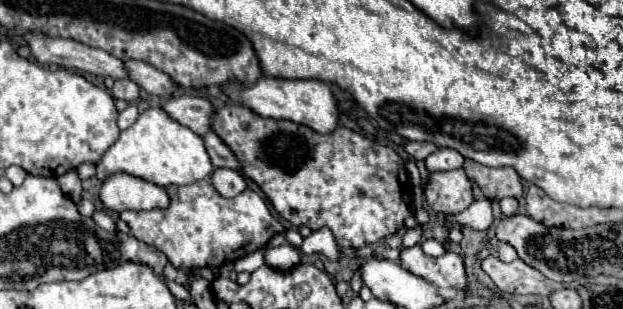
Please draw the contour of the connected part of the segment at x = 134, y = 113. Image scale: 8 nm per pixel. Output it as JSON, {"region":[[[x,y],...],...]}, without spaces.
{"region":[[[132,103],[132,105],[128,105],[128,109],[124,109],[124,111],[118,115],[118,127],[120,127],[120,129],[132,127],[134,121],[136,121],[136,117],[138,117],[138,109],[136,109],[136,105]]]}

